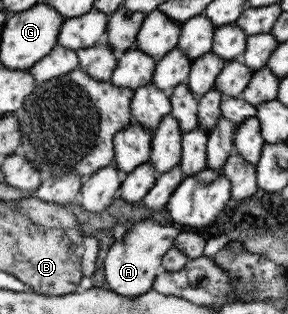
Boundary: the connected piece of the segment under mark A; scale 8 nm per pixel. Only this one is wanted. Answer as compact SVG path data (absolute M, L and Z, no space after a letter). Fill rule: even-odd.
M147 219L135 222L121 240L115 240L109 246L105 254L103 276L107 288L123 298L135 298L139 294L145 294L151 288L155 276L162 270L163 253L173 246L173 240L180 232L181 228L172 224L160 225Z

